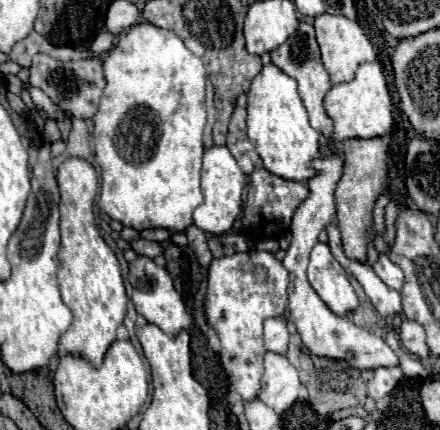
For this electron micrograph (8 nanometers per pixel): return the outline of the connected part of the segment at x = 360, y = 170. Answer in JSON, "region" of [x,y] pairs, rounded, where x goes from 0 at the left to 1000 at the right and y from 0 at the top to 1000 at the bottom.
{"region":[[[868,319],[845,323],[786,323],[777,333],[782,356],[782,402],[764,435],[764,486],[768,486],[768,533],[777,547],[782,584],[795,602],[832,612],[832,565],[836,565],[836,528],[845,514],[845,486],[855,463],[864,458],[877,426],[877,370],[882,342]]]}

